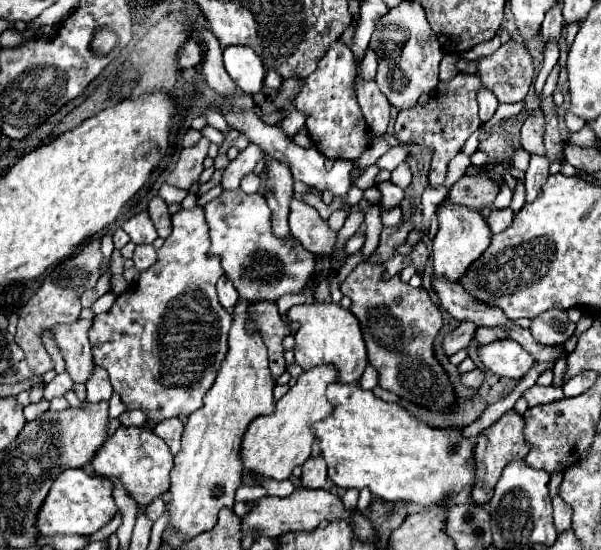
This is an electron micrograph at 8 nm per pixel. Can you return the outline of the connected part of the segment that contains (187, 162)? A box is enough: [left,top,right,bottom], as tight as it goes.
[168,137,210,189]

